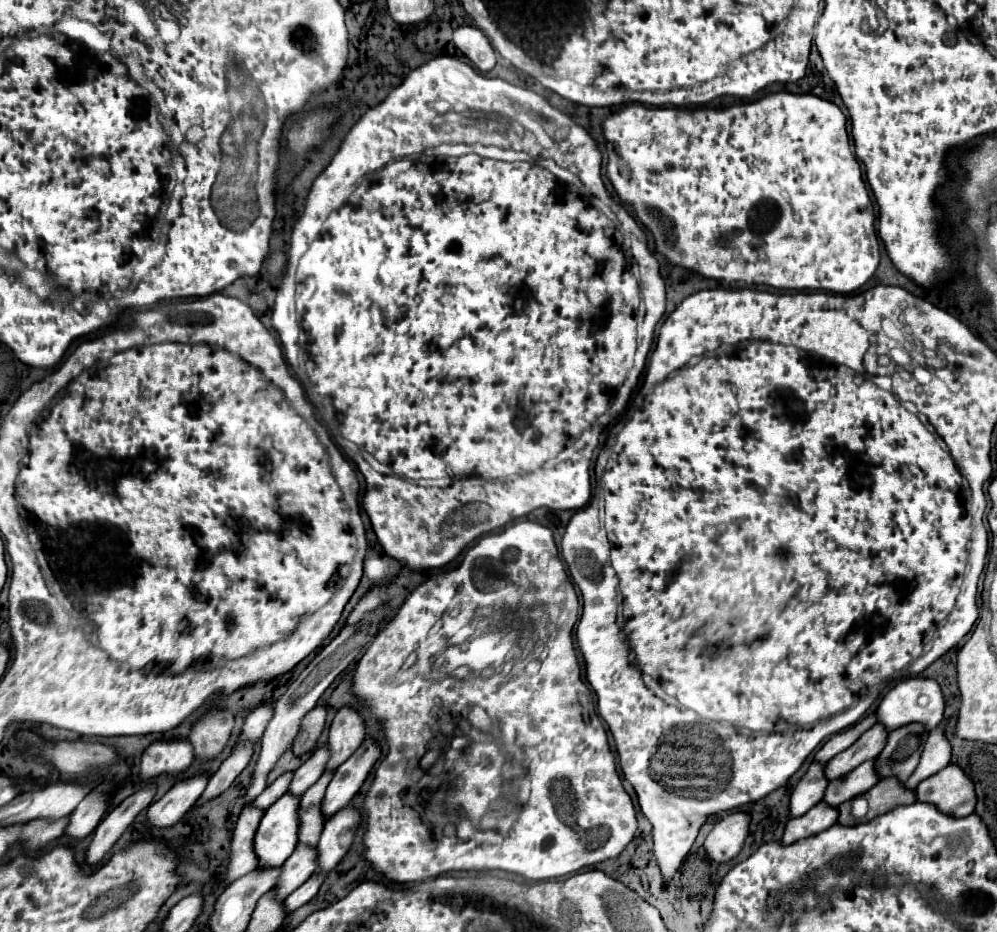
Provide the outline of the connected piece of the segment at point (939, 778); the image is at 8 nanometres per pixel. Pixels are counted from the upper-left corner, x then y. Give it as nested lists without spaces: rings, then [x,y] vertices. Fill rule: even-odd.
[[[947,765],[939,773],[921,781],[915,789],[915,797],[921,803],[935,805],[943,815],[951,817],[971,815],[977,801],[971,779],[957,765]]]

